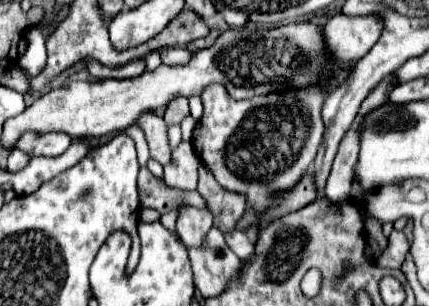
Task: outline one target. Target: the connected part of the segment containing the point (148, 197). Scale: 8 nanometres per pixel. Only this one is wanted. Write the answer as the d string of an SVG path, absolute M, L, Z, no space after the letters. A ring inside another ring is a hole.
M147 167L139 169L139 179L137 179L137 189L139 189L139 199L143 207L157 209L159 213L167 213L183 205L187 201L193 207L207 209L207 201L199 195L199 191L179 191L171 189L163 183L163 179L157 179L155 175L149 173Z

